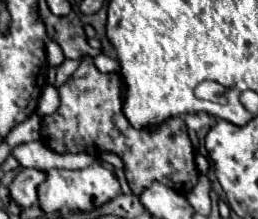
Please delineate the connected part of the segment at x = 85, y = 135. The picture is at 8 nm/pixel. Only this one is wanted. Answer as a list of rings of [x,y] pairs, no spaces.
[[[85,55],[77,71],[59,87],[61,105],[53,115],[41,119],[41,141],[57,153],[91,153],[99,155],[101,151],[111,151],[123,159],[125,175],[129,187],[135,195],[143,193],[147,185],[159,181],[181,195],[187,195],[199,181],[199,171],[195,165],[193,145],[187,135],[185,121],[173,117],[163,123],[155,133],[133,129],[125,119],[121,107],[123,81],[119,73],[101,73],[93,59]]]

